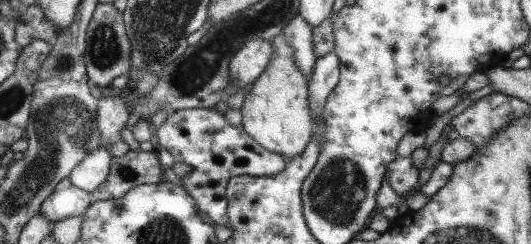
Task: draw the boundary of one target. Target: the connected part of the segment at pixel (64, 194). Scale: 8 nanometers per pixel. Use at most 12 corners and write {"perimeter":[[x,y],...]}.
{"perimeter":[[60,180],[38,214],[52,224],[80,218],[88,192]]}

